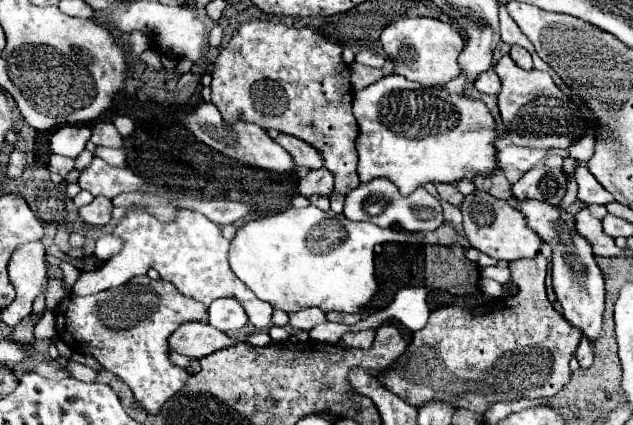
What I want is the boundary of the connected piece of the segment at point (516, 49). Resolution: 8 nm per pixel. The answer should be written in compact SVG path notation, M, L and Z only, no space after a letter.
M513 46L509 54L511 54L511 58L515 60L515 64L517 64L517 66L521 66L523 70L533 70L531 54L529 54L525 48L521 48L521 46Z

